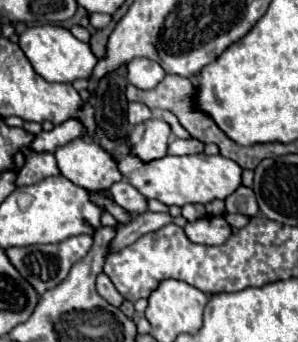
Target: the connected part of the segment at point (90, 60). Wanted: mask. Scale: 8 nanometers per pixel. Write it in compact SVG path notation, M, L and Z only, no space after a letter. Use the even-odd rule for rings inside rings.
M40 25L40 27L30 27L26 29L20 39L18 39L20 49L32 63L34 71L44 77L46 81L58 81L58 83L72 83L74 79L88 79L94 65L96 57L90 51L88 43L78 41L68 29L64 27L54 27L54 25Z

